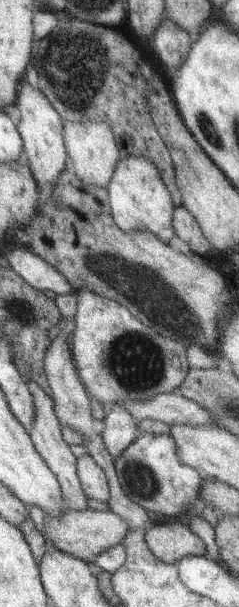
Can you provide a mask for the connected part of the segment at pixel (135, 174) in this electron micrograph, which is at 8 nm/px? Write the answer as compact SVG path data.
M122 149L122 155L114 168L114 175L108 182L107 192L114 222L120 230L129 232L136 229L148 229L163 242L170 243L170 239L175 234L173 227L174 202L172 202L170 190L166 188L166 184L162 180L160 170L156 168L156 164L152 160L138 154L125 153Z

